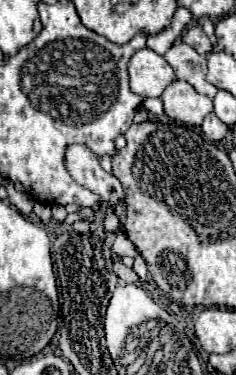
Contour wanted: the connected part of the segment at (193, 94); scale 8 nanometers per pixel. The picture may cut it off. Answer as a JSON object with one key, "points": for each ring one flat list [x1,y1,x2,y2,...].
{"points":[[172,81,160,99,164,103,164,113,178,123,202,125,204,117,212,113,212,99,208,99,208,95,200,95,186,81]]}

